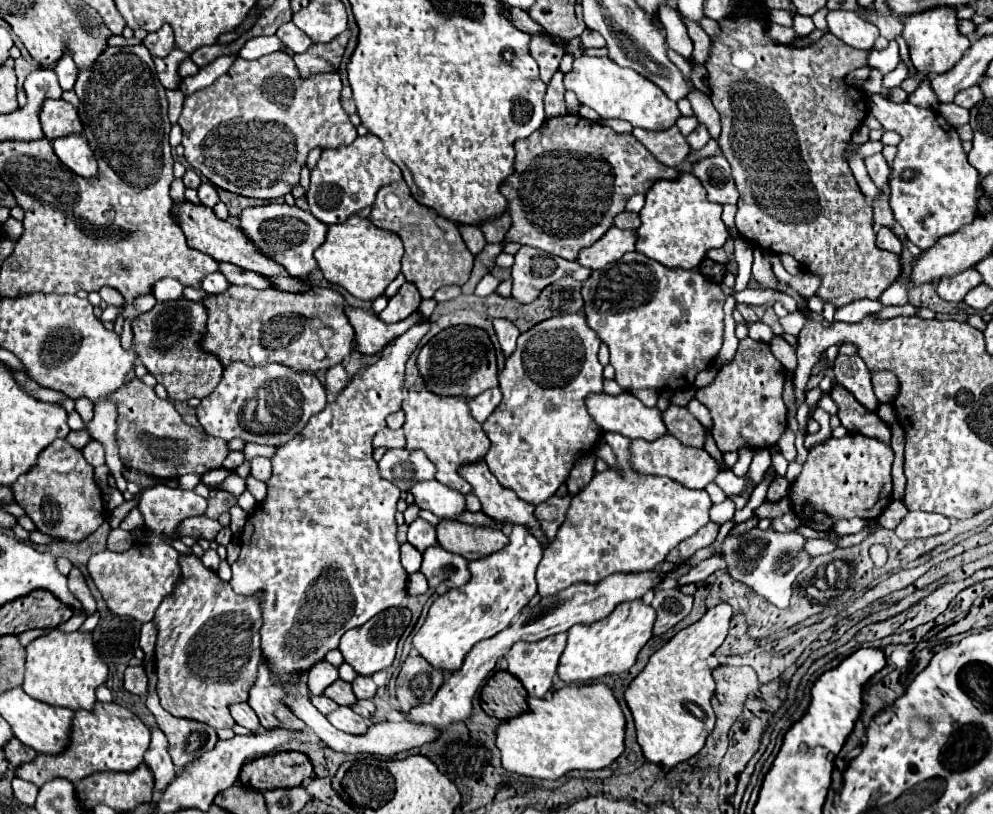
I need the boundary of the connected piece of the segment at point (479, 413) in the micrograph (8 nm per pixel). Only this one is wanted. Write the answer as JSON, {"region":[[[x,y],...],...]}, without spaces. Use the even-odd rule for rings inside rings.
{"region":[[[488,388],[488,390],[482,392],[480,396],[472,398],[468,404],[470,404],[472,416],[474,416],[478,422],[484,422],[484,420],[494,412],[494,408],[500,404],[500,390],[498,390],[498,388]]]}

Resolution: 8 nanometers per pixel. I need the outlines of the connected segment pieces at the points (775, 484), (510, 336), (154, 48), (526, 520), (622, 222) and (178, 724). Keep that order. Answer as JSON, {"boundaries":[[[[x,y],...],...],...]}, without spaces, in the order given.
{"boundaries":[[[[777,475],[774,480],[772,480],[770,488],[768,488],[768,494],[766,494],[766,498],[768,498],[770,502],[777,502],[781,500],[781,498],[788,495],[789,488],[789,481],[784,476]]],[[[504,318],[494,320],[494,330],[498,334],[504,356],[510,356],[516,350],[516,340],[520,336],[520,330],[512,324],[512,320],[504,320]]],[[[166,24],[160,30],[148,34],[142,44],[150,50],[152,56],[168,56],[174,50],[174,32],[172,28]]],[[[480,460],[480,464],[464,464],[464,468],[460,468],[460,474],[464,480],[468,480],[468,484],[472,484],[472,494],[478,496],[482,512],[506,524],[530,526],[532,532],[544,540],[544,534],[538,530],[538,522],[532,514],[534,508],[526,500],[520,500],[520,496],[514,496],[510,488],[504,488],[492,476],[484,460]]],[[[622,212],[622,214],[618,214],[618,216],[614,218],[614,226],[618,226],[618,228],[628,228],[628,230],[636,230],[636,228],[640,226],[640,218],[638,218],[638,214],[634,214],[634,212]]],[[[150,684],[148,694],[144,696],[144,704],[154,714],[158,728],[168,736],[170,756],[176,768],[186,768],[188,764],[192,764],[192,760],[212,750],[218,742],[214,728],[196,720],[180,720],[176,716],[168,716],[168,712],[160,706],[158,696]]]]}

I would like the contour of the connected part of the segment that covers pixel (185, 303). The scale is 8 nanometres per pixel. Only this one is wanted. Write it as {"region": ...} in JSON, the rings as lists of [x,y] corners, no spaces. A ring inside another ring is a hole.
{"region":[[[180,298],[174,302],[156,304],[152,310],[140,314],[132,322],[134,350],[148,372],[166,388],[170,400],[206,398],[222,378],[224,368],[220,358],[198,348],[200,340],[204,340],[206,320],[208,312],[204,312],[202,302]]]}

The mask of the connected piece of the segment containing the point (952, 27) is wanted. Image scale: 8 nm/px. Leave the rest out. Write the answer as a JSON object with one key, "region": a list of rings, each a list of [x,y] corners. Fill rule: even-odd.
{"region":[[[936,6],[936,8],[928,8],[924,12],[904,16],[902,36],[910,48],[910,60],[916,70],[920,70],[924,74],[948,72],[970,48],[970,40],[964,34],[960,34],[960,30],[958,30],[956,12],[958,12],[956,8]]]}

